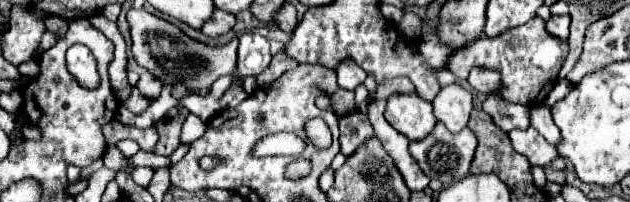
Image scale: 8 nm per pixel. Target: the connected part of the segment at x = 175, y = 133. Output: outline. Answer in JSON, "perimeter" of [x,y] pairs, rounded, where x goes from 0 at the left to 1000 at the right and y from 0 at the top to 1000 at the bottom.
{"perimeter":[[[278,530],[271,550],[265,550],[243,629],[252,658],[252,698],[243,738],[246,767],[271,767],[281,728],[284,728],[284,688],[287,688],[287,629],[294,609],[294,579],[300,569],[300,550],[294,530]]]}

